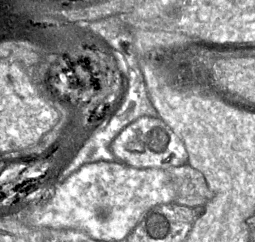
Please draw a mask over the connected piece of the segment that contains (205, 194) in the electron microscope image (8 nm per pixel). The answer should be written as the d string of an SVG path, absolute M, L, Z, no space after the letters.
M185 164L166 171L174 185L174 203L195 208L205 206L214 198L203 174L190 165Z

